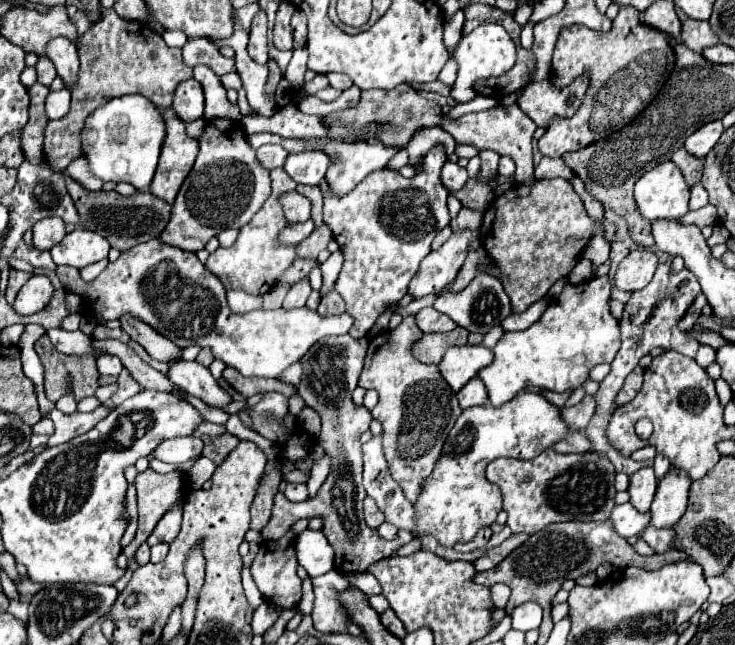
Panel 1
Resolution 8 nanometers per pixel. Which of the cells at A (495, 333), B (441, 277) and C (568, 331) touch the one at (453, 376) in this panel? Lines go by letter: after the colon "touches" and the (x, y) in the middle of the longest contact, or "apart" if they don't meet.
A: touches (486, 347)
B: apart
C: touches (488, 364)

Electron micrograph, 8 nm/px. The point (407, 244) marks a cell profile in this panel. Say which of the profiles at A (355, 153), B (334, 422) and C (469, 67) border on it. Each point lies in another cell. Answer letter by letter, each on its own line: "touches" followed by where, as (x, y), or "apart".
A: touches (352, 186)
B: touches (356, 338)
C: apart

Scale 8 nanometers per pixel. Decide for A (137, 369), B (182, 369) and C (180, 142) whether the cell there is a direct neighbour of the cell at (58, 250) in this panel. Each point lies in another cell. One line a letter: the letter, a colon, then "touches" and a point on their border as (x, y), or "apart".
A: apart
B: apart
C: apart

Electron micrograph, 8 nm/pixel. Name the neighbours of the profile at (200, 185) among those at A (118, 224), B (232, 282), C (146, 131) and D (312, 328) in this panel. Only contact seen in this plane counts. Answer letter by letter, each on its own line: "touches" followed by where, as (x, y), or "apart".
A: touches (168, 222)
B: touches (263, 203)
C: apart
D: touches (176, 247)

